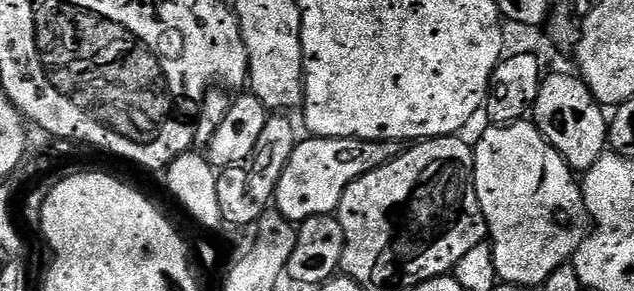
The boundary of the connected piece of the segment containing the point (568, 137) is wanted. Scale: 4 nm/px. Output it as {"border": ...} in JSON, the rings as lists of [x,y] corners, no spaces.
{"border":[[[548,73],[542,79],[539,91],[537,92],[533,107],[533,125],[542,132],[547,143],[567,161],[572,171],[586,172],[589,168],[593,168],[593,164],[597,164],[597,160],[609,146],[609,118],[608,115],[605,116],[603,114],[606,114],[604,107],[600,106],[598,100],[595,99],[595,95],[583,83],[582,78],[574,73]]]}

